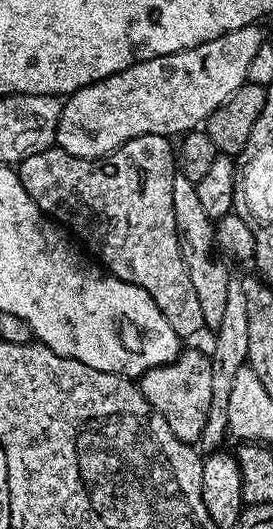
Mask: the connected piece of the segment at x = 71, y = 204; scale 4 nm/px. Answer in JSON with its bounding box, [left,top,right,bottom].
[18,135,205,339]

